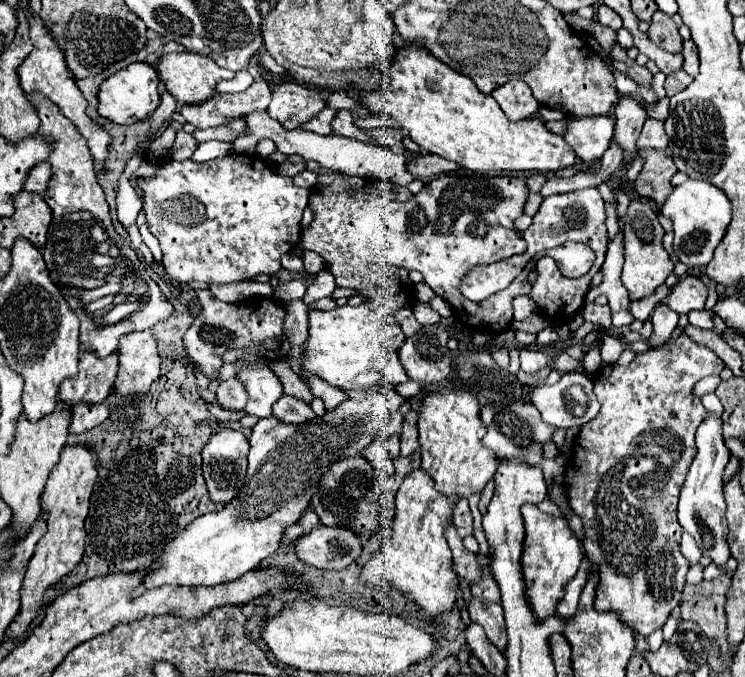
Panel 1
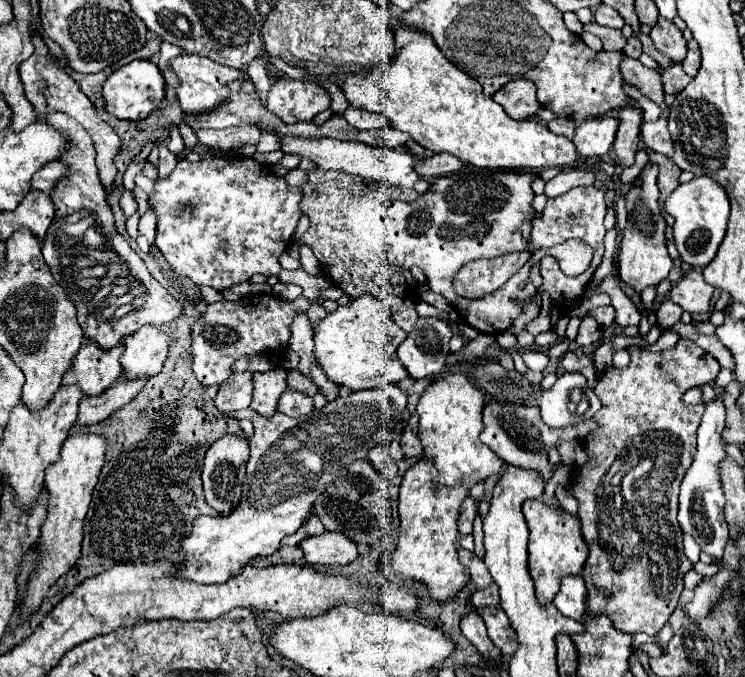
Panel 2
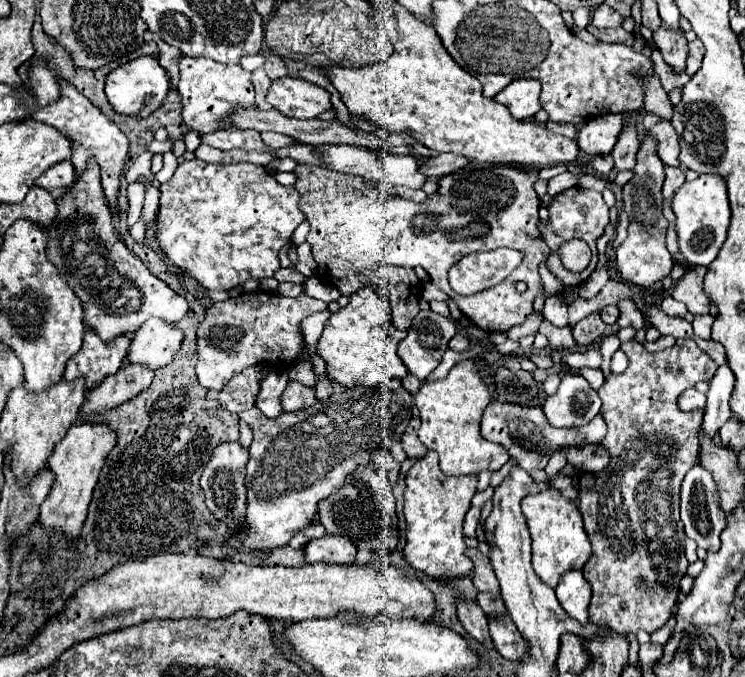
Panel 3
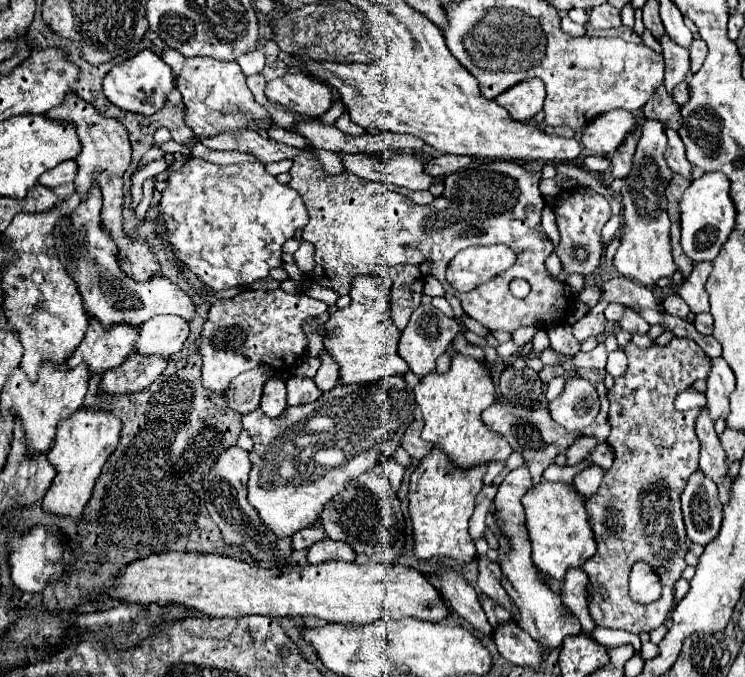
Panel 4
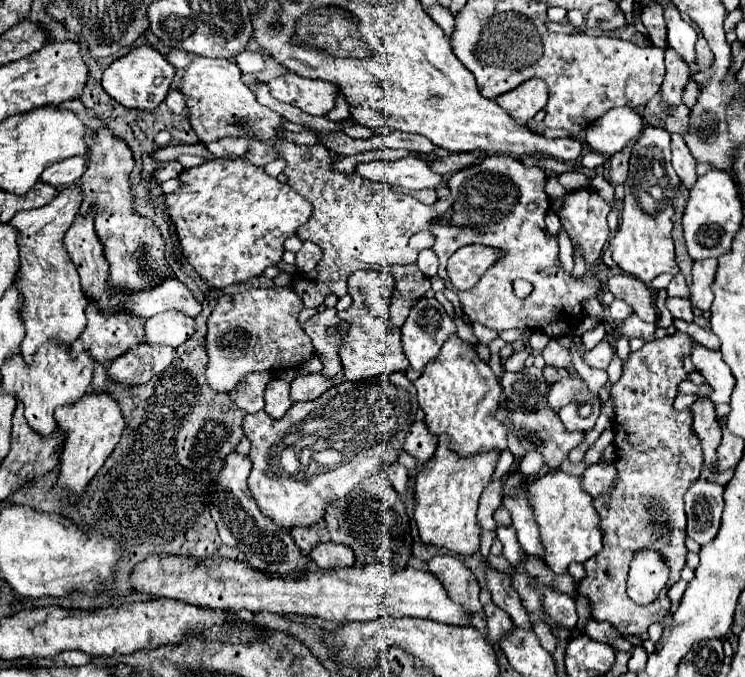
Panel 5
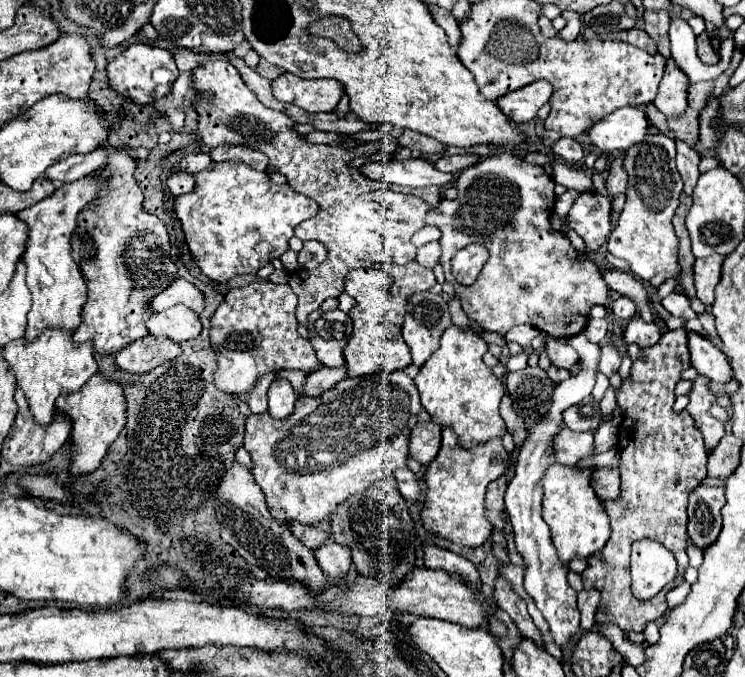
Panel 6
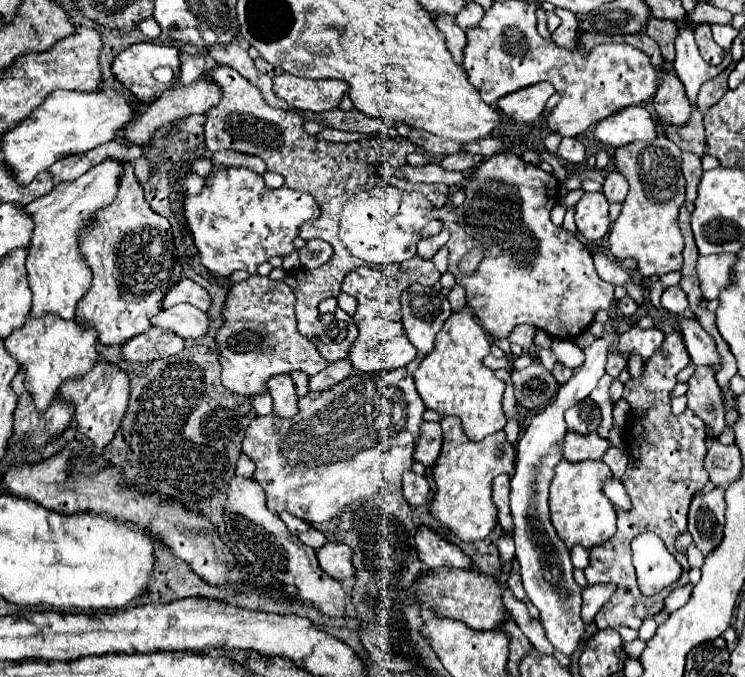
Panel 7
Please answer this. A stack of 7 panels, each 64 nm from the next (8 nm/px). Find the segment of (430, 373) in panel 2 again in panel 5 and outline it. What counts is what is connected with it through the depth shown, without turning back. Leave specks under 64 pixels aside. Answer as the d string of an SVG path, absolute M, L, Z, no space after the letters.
M420 298L402 326L402 350L418 372L438 358L442 344L456 334L454 320L434 298Z

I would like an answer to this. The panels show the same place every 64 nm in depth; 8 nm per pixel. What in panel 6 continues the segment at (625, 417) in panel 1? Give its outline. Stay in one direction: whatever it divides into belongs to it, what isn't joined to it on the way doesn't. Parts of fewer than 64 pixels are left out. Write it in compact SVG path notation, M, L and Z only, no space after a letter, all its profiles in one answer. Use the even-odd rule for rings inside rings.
M684 328L666 332L660 336L660 340L650 346L642 348L638 358L632 362L630 376L622 380L622 386L616 390L618 406L624 410L624 418L618 426L618 450L620 450L620 496L616 500L602 500L602 506L610 518L612 534L606 542L606 546L596 552L596 556L588 558L588 566L582 572L582 584L584 590L598 590L600 592L600 604L596 610L596 622L612 622L620 626L624 632L642 632L644 626L652 620L658 620L666 610L666 594L674 586L678 586L684 580L684 570L688 568L688 556L686 556L686 506L688 506L688 492L696 488L706 478L706 448L700 432L696 432L696 424L688 412L676 414L672 410L674 404L674 386L680 380L680 374L690 368L690 352L688 352L688 332ZM642 538L652 538L662 542L678 562L678 574L674 581L665 586L658 596L652 600L640 602L630 592L630 548L634 542Z

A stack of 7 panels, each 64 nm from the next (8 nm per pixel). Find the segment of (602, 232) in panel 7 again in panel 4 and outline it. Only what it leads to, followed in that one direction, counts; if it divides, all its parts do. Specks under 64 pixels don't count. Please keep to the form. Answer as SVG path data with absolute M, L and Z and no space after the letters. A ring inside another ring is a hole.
M584 186L566 188L556 198L554 214L556 214L558 232L560 232L560 244L554 248L554 254L560 260L562 272L566 276L572 276L572 274L590 276L596 270L598 262L600 262L600 252L602 252L602 236L600 236L600 232L602 232L604 224L610 220L610 204L608 204L608 200L602 194L598 194L598 192L590 190L590 188L584 188ZM578 246L586 248L586 252L588 252L586 262L574 262L572 250L576 250Z

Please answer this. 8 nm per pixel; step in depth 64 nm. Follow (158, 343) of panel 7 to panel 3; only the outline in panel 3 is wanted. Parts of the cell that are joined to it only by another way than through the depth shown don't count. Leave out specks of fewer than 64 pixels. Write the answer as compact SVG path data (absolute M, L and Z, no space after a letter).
M126 364L120 372L116 372L116 376L108 376L100 388L94 388L90 394L86 394L80 410L84 414L104 414L144 392L152 382L152 376L154 372L144 366Z

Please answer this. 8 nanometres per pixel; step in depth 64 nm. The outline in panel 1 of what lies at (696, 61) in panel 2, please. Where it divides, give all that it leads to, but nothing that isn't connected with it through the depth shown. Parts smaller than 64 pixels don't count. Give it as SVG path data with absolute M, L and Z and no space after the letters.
M684 40L682 56L684 56L684 70L690 76L696 76L696 72L698 72L698 52L696 52L696 44L692 40Z

